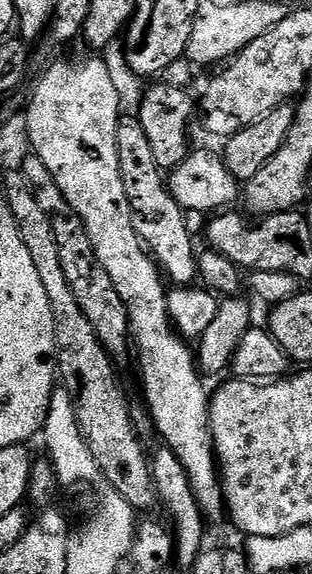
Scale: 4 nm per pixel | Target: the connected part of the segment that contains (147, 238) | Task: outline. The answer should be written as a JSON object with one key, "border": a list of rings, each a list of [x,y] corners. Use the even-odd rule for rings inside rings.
{"border":[[[136,116],[119,117],[116,128],[116,148],[120,156],[120,172],[124,180],[124,196],[132,208],[132,224],[158,269],[174,286],[189,286],[198,278],[198,254],[190,239],[187,211],[174,199],[164,171],[156,164],[144,124]]]}

